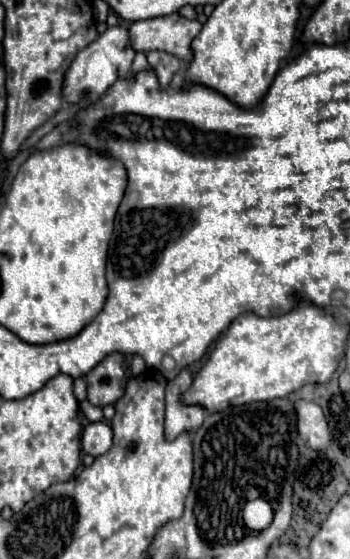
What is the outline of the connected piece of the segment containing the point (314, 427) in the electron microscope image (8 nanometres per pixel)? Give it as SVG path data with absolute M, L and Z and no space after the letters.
M293 400L293 410L297 414L299 438L313 450L329 446L329 428L323 410L309 400Z

